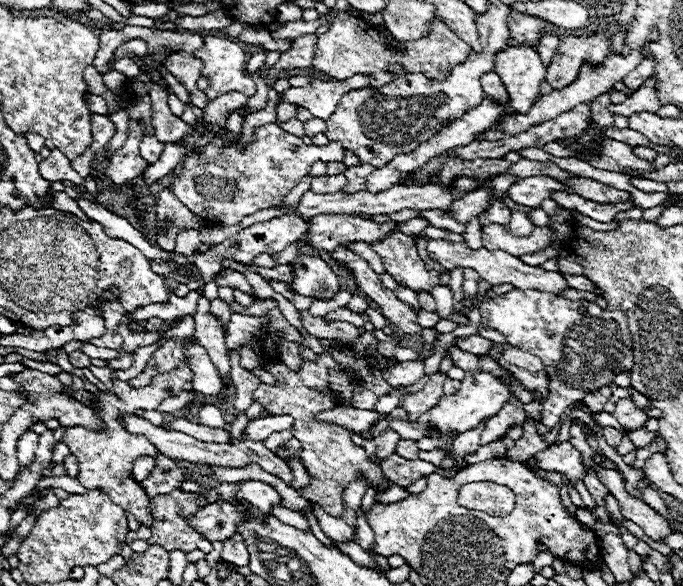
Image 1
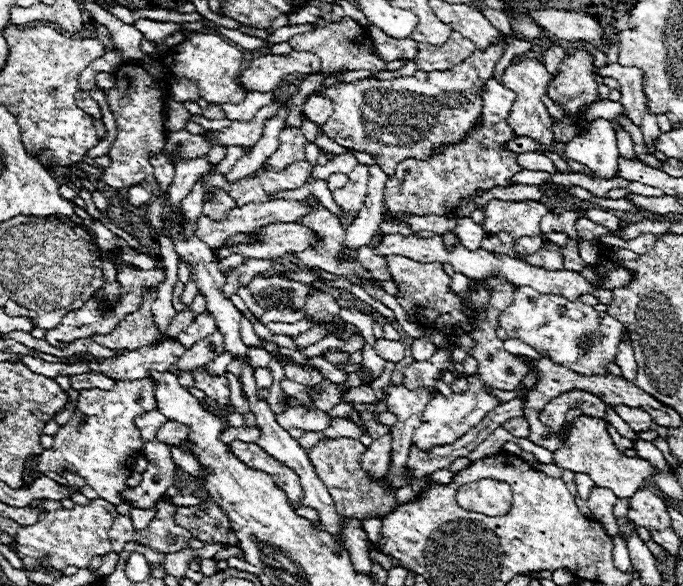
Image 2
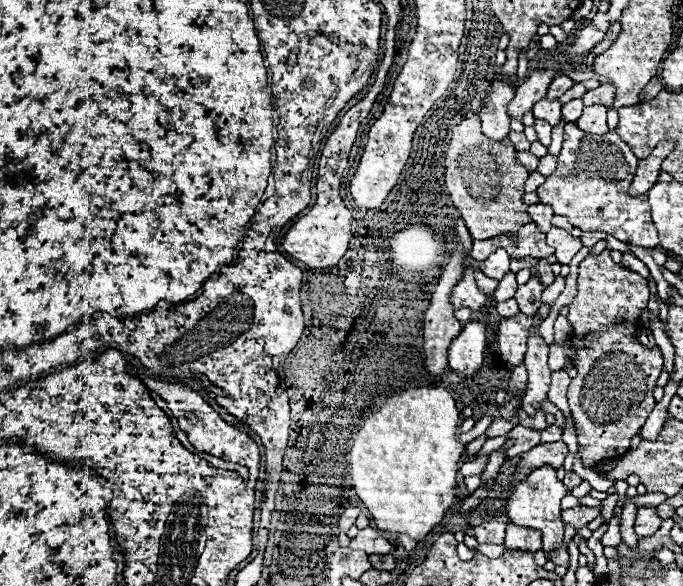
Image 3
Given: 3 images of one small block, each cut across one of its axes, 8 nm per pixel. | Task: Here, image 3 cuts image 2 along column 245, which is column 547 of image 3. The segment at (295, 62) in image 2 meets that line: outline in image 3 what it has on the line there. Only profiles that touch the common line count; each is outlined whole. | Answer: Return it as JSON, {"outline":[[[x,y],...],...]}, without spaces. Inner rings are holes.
{"outline":[[[530,70],[528,78],[516,88],[516,96],[508,106],[510,118],[522,120],[522,116],[532,110],[532,106],[546,96],[546,90],[550,86],[550,78],[554,78],[554,70]]]}

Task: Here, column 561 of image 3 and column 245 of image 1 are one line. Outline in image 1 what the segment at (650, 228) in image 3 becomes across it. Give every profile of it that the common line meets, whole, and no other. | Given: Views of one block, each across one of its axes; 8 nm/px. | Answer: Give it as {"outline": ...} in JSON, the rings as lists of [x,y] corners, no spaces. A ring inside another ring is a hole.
{"outline":[[[276,124],[262,126],[256,134],[258,140],[242,154],[236,150],[236,144],[224,146],[222,136],[204,146],[200,156],[190,152],[180,178],[170,186],[176,198],[210,224],[238,224],[248,214],[280,204],[286,194],[310,174],[310,168],[316,160],[342,162],[344,158],[344,148],[340,142],[306,146],[302,138],[284,132]]]}

